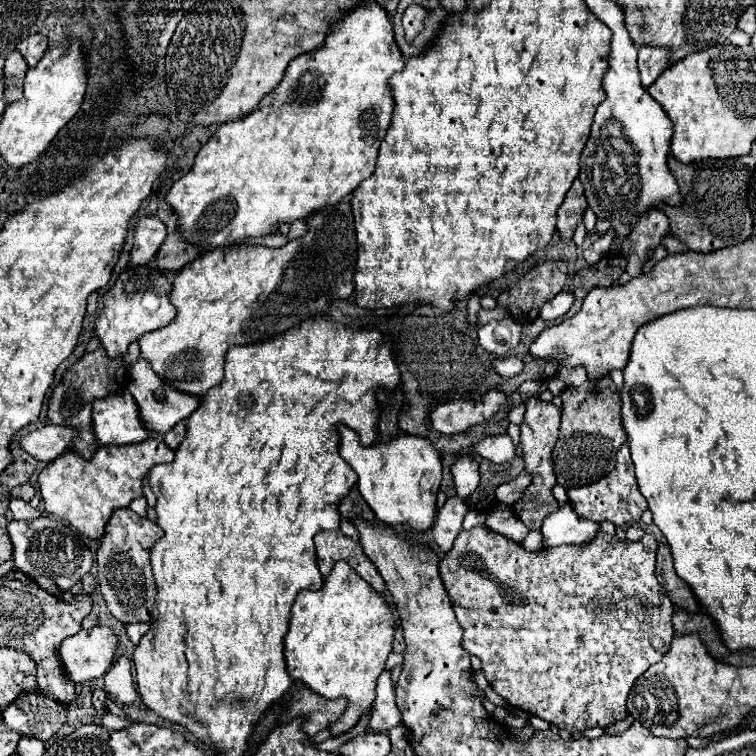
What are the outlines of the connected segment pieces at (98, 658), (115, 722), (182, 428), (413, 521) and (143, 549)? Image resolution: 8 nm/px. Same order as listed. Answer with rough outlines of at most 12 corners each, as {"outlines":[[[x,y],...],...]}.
{"outlines":[[[109,627],[79,631],[61,643],[67,677],[85,683],[113,663],[117,637]],[[107,713],[101,725],[107,731],[125,729],[129,719]],[[181,421],[163,435],[163,441],[175,451],[187,435]],[[337,425],[341,457],[381,523],[433,525],[441,453],[419,435],[371,447]],[[113,511],[97,581],[121,623],[151,621],[157,523]]]}

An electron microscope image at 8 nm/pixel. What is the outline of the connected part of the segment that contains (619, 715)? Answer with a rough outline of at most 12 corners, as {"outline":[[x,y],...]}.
{"outline":[[657,539],[439,563],[463,649],[569,733],[627,717],[673,639]]}

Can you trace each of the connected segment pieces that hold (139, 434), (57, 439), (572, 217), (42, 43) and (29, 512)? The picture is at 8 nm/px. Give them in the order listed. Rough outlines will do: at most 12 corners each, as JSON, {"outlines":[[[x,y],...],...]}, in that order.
{"outlines":[[[129,391],[97,399],[101,445],[153,437]],[[47,425],[27,433],[21,447],[49,463],[77,437],[73,427]],[[573,181],[559,207],[559,233],[571,239],[587,209],[581,181]],[[29,35],[17,43],[17,51],[29,67],[45,55],[47,37]],[[11,499],[11,517],[17,521],[33,521],[41,517],[23,499]]]}

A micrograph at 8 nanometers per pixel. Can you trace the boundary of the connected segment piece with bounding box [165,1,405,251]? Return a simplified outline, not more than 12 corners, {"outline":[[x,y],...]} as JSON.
{"outline":[[375,1],[165,201],[201,251],[353,193],[405,69]]}

